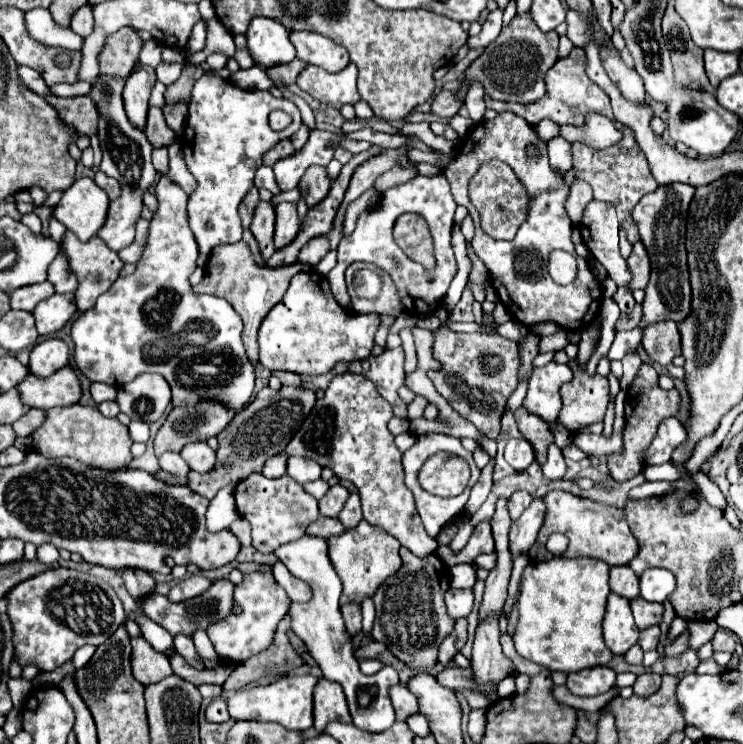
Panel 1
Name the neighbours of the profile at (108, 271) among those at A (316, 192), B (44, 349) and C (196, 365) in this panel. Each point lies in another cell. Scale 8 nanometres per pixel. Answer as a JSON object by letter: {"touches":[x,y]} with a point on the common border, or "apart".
{"A":"apart","B":"apart","C":{"touches":[100,295]}}

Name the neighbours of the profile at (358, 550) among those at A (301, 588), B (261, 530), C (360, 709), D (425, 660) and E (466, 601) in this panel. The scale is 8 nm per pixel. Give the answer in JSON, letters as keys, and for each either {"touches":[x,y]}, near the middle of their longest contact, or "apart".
{"A":"apart","B":"apart","C":{"touches":[335,571]},"D":{"touches":[393,574]},"E":"apart"}

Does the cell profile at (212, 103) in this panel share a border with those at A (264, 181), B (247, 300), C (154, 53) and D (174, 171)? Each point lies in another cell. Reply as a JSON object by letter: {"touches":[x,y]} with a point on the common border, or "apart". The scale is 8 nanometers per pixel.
{"A":{"touches":[255,174]},"B":{"touches":[224,244]},"C":"apart","D":{"touches":[188,167]}}

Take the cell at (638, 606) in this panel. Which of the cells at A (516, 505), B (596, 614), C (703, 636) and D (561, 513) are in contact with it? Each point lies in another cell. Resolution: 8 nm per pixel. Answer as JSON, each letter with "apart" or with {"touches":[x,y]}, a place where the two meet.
{"A":"apart","B":"apart","C":"apart","D":"apart"}

